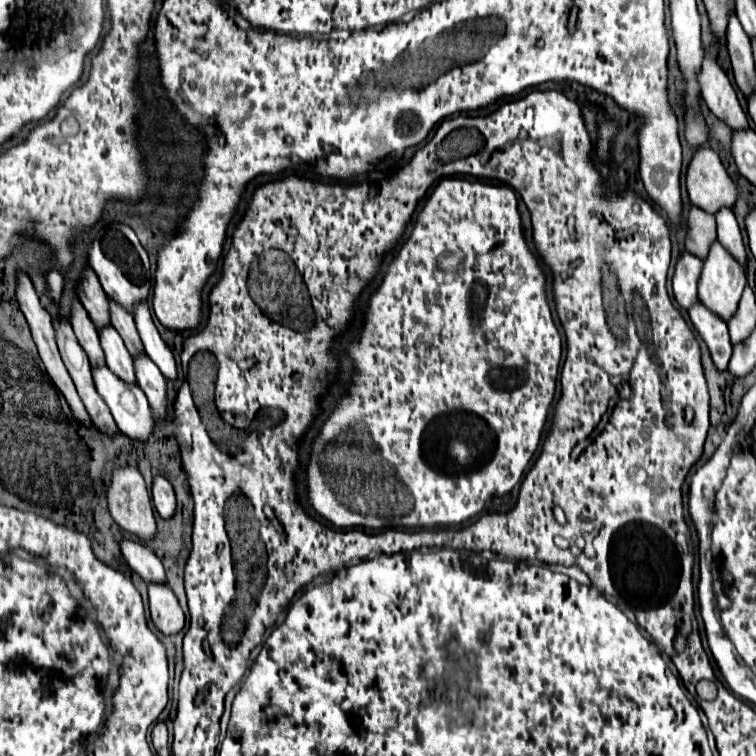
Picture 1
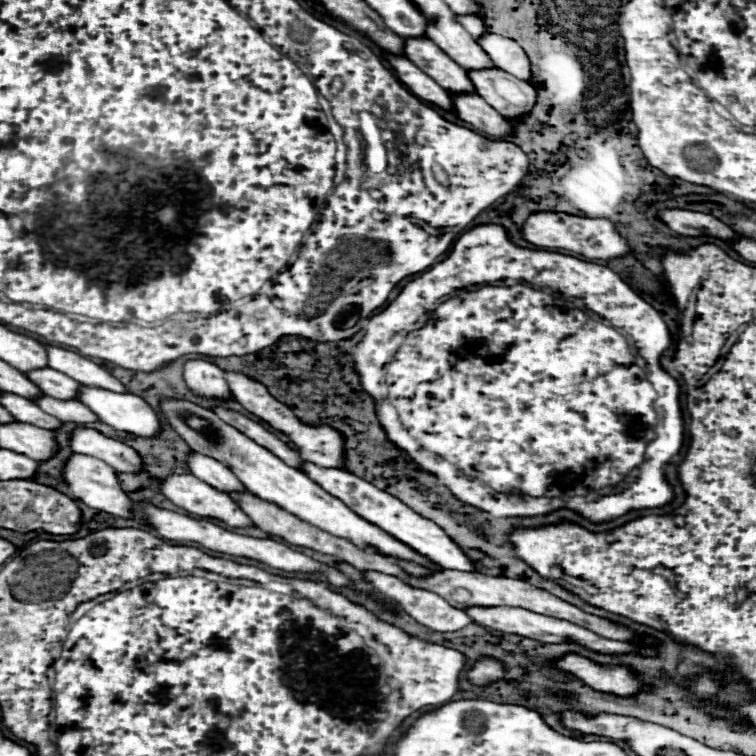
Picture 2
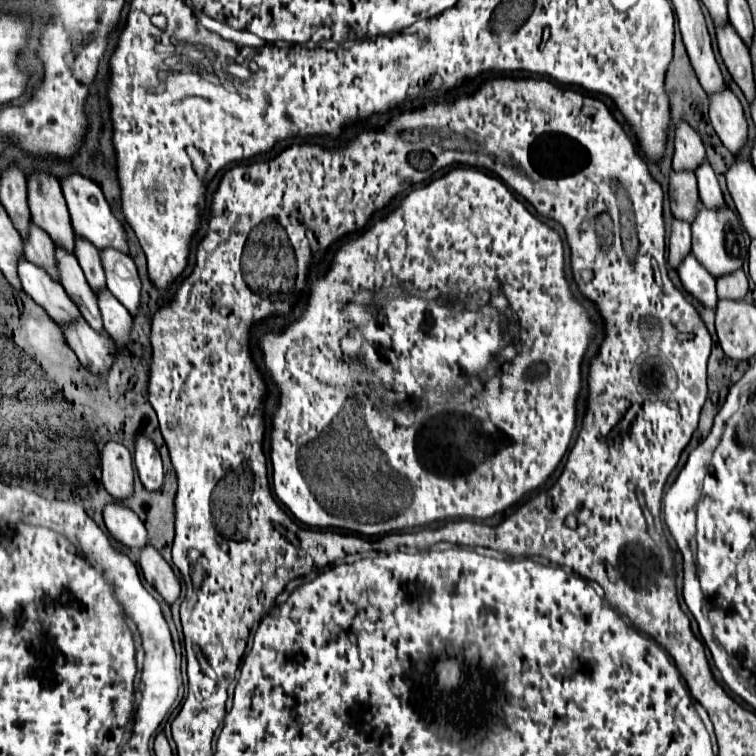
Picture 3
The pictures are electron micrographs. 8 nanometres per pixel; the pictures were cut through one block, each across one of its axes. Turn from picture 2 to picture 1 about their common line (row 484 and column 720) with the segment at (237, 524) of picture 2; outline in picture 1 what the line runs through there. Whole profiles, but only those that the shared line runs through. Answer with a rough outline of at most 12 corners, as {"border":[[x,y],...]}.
{"border":[[712,148],[686,172],[692,204],[708,214],[740,196]]}

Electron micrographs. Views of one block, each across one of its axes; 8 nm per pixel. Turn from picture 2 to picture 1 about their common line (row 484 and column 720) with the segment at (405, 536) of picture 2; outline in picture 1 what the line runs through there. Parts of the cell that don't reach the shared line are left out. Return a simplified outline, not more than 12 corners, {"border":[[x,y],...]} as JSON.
{"border":[[706,306],[690,308],[716,370],[732,356],[728,326]]}

